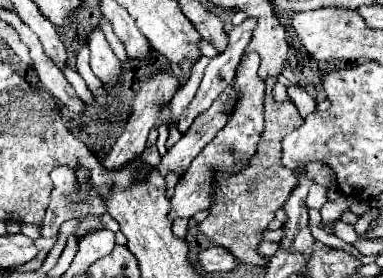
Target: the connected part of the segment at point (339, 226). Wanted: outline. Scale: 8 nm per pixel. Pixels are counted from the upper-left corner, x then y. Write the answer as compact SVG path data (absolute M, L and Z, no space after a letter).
M340 220L334 222L333 230L334 234L346 243L353 244L358 239L354 227Z

